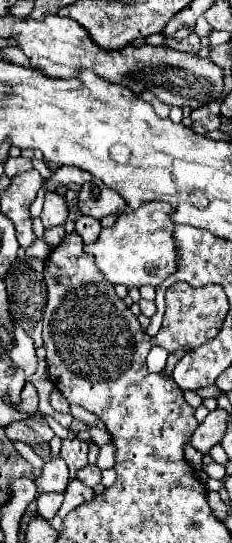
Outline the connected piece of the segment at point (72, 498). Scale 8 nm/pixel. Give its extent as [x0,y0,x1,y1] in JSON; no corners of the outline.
[57,479,95,517]

